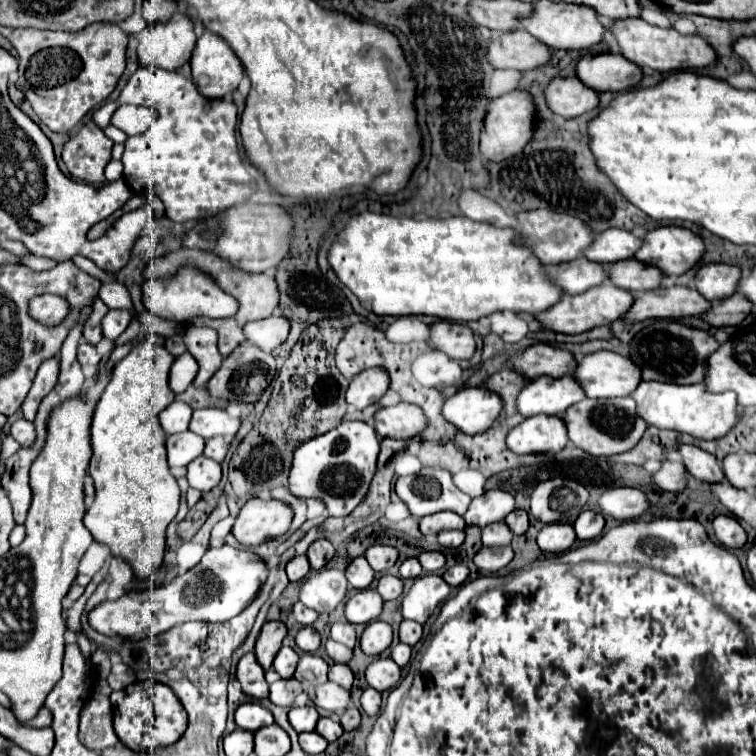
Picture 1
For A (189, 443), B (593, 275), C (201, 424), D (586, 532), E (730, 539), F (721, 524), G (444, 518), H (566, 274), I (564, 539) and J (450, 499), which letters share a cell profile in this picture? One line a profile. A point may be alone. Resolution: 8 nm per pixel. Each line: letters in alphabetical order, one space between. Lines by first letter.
A
B H
C
D
E F
G
I
J

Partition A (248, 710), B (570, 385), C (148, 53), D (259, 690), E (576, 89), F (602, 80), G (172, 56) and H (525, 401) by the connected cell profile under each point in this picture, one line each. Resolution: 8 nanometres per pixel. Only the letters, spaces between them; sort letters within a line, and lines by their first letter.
A
B H
C G
D
E
F

